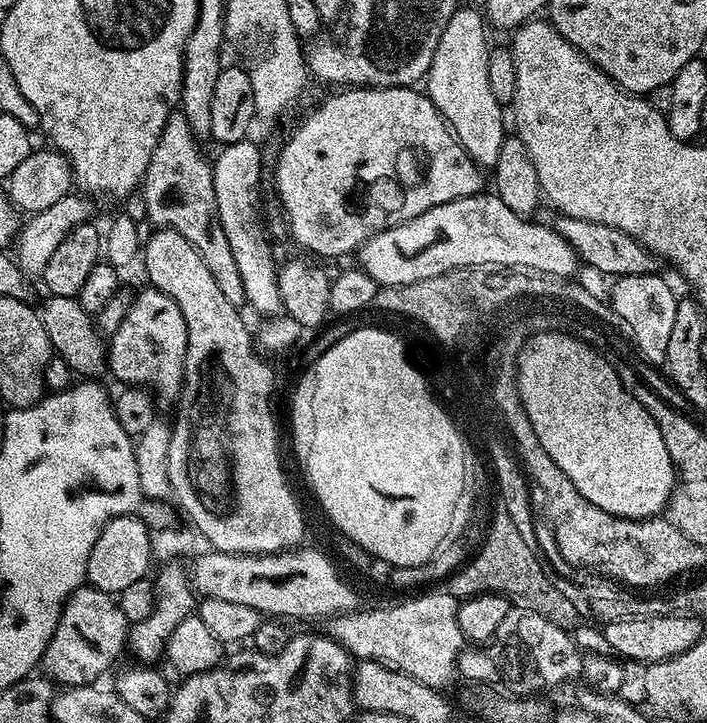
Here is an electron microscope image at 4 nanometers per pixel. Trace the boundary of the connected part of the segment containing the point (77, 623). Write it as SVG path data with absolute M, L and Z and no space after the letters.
M81 586L65 600L54 638L50 638L39 667L47 679L60 686L96 684L99 676L119 658L120 651L125 651L129 627L113 593Z

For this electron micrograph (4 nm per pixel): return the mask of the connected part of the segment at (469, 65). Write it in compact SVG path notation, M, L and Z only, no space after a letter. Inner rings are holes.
M458 6L450 22L446 22L446 30L442 30L438 50L434 50L434 62L426 77L426 94L431 98L433 106L444 115L444 121L468 157L481 169L492 170L496 167L506 135L505 109L490 90L489 29L486 27L485 13L479 7L476 8Z

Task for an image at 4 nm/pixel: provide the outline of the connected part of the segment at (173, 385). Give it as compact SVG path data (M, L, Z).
M144 286L144 289L136 292L122 326L118 326L116 333L107 341L106 368L121 380L121 385L147 388L161 401L175 401L184 384L187 345L186 318L182 318L178 302L174 302L174 298L162 294L157 288Z

